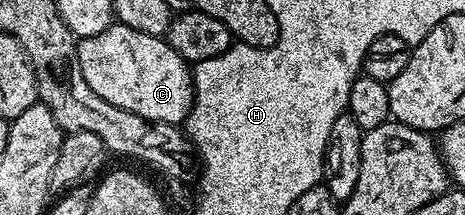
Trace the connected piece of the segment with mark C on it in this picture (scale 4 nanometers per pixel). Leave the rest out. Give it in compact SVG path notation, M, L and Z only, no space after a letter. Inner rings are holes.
M111 23L100 34L84 36L78 40L78 61L84 74L84 82L104 98L104 102L112 102L112 106L120 106L132 114L140 114L145 120L162 120L166 124L181 125L194 106L194 78L188 61L161 36L140 34L140 30L132 30L132 26Z

